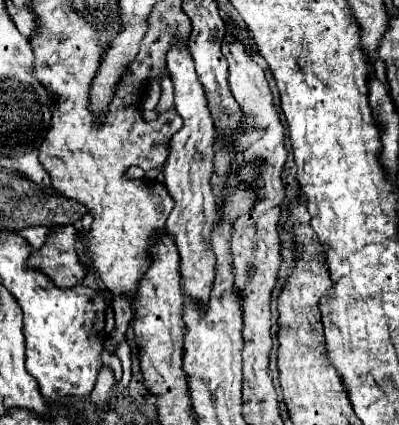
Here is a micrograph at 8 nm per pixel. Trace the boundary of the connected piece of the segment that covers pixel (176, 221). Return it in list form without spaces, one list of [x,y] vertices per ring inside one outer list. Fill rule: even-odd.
[[[172,45],[166,55],[168,71],[174,81],[174,97],[176,111],[184,119],[184,125],[178,133],[172,135],[168,161],[164,165],[164,185],[174,199],[174,209],[166,221],[166,229],[176,237],[178,253],[180,253],[180,273],[182,273],[182,289],[184,295],[194,301],[206,301],[210,295],[210,287],[214,281],[214,253],[210,247],[210,231],[216,221],[216,205],[214,193],[210,185],[210,177],[214,173],[214,123],[210,111],[206,107],[204,89],[196,77],[194,61],[188,49],[180,45]]]

